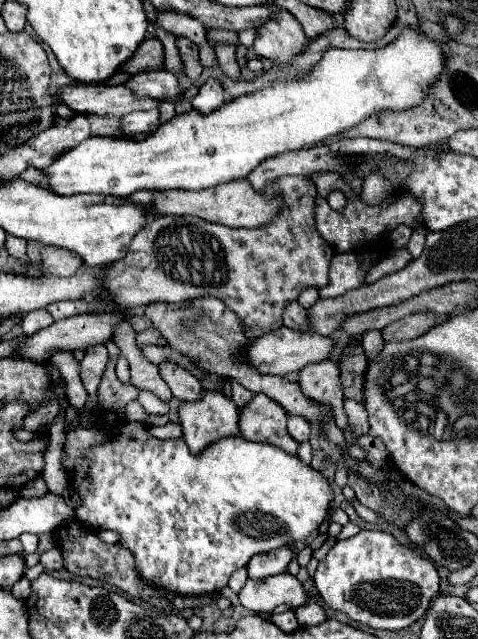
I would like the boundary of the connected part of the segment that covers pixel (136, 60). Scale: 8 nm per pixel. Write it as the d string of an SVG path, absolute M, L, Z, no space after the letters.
M149 38L139 44L137 52L121 66L121 70L135 74L145 70L159 70L161 64L163 64L163 44L157 38Z

